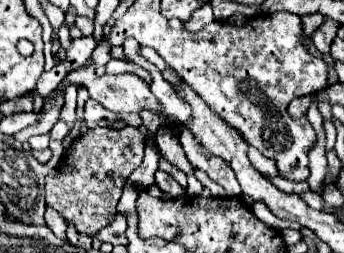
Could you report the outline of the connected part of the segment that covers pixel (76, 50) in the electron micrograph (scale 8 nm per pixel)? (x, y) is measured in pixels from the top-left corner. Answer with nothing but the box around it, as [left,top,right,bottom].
[64,36,96,70]

